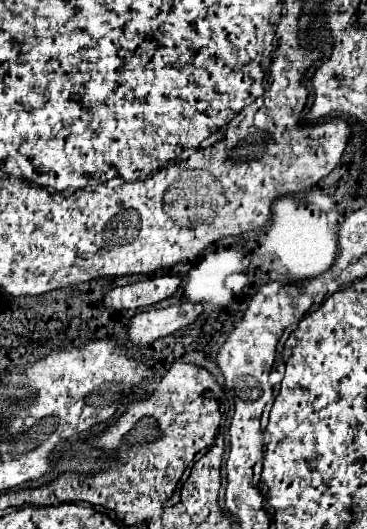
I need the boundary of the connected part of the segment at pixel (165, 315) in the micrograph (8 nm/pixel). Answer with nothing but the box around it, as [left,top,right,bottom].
[128,303,202,345]

